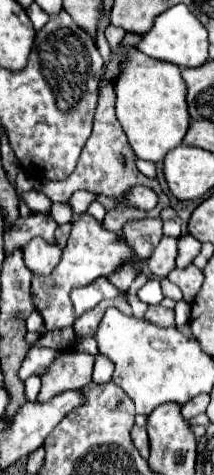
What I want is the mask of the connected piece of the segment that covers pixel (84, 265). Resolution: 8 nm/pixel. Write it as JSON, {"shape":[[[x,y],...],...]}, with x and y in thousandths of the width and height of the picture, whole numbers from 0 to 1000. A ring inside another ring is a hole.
{"shape":[[[379,451],[341,467],[322,509],[313,509],[294,539],[285,539],[276,556],[257,560],[257,568],[229,577],[229,585],[220,581],[210,585],[154,585],[154,598],[145,598],[154,636],[210,674],[210,691],[220,695],[294,695],[294,691],[341,686],[350,657],[341,657],[341,636],[322,627],[332,611],[369,606],[369,602],[407,602],[463,581],[509,581],[584,556],[621,556],[631,564],[650,564],[659,552],[621,539],[612,522],[593,518],[593,509],[565,497],[500,484],[481,476],[481,467],[444,463],[435,455]]]}

